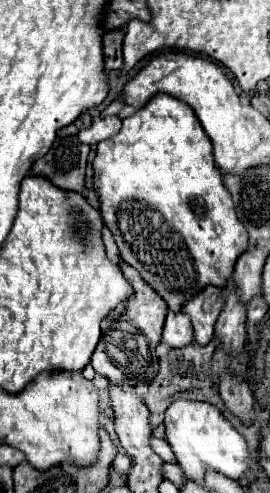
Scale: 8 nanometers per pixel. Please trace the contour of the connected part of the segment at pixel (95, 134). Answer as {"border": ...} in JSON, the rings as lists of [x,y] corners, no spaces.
{"border":[[[118,116],[98,118],[98,120],[92,122],[90,128],[78,132],[78,140],[80,140],[82,144],[96,146],[98,142],[102,142],[102,140],[106,140],[106,138],[112,138],[112,136],[120,130],[120,126],[122,126],[122,122],[118,120]]]}

